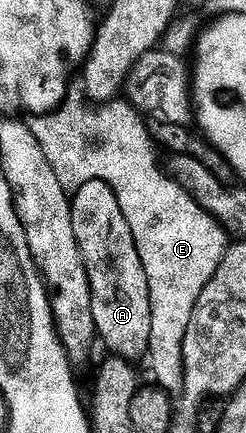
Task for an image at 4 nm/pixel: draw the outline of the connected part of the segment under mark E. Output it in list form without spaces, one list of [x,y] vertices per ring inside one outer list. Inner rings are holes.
[[[110,99],[96,107],[85,105],[72,109],[69,103],[62,103],[48,113],[32,114],[27,124],[39,147],[43,147],[43,155],[47,155],[47,163],[51,163],[55,179],[59,179],[59,187],[63,187],[66,193],[72,195],[91,179],[99,179],[107,183],[111,191],[115,191],[115,199],[119,199],[119,211],[123,211],[123,219],[127,219],[127,227],[131,227],[135,251],[139,251],[143,271],[147,271],[147,291],[151,299],[151,335],[147,362],[149,361],[149,369],[153,372],[152,380],[169,395],[177,395],[181,392],[184,381],[183,335],[190,322],[191,307],[195,307],[199,291],[203,291],[207,279],[211,279],[215,267],[221,262],[227,248],[227,234],[219,222],[186,191],[184,185],[166,172],[162,162],[161,165],[157,162],[158,150],[150,138],[146,122],[128,101]],[[94,134],[97,135],[97,142],[92,145],[89,137]]]

